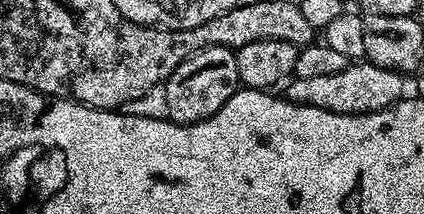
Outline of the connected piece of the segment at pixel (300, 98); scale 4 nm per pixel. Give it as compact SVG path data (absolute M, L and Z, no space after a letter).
M358 61L348 65L340 73L328 73L328 77L295 78L285 88L287 91L284 91L284 95L291 103L328 109L332 113L368 115L393 107L403 98L407 94L405 81L407 80L400 72L389 71L367 61Z

